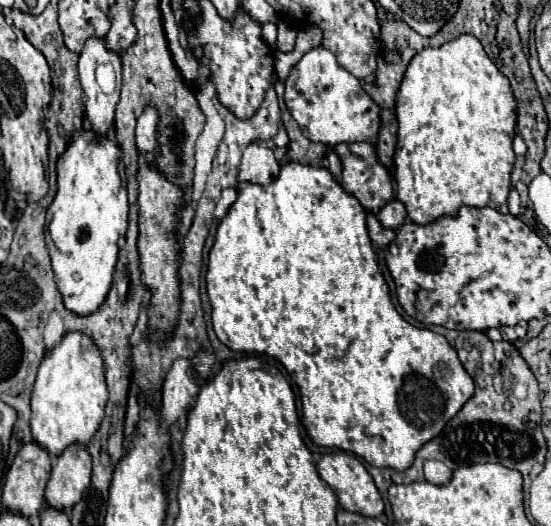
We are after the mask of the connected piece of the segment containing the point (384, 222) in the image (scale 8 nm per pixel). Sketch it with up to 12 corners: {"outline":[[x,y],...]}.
{"outline":[[399,200],[379,210],[379,222],[387,230],[399,230],[407,212]]}

